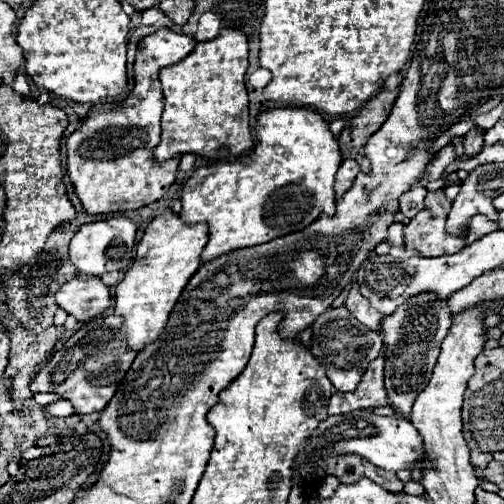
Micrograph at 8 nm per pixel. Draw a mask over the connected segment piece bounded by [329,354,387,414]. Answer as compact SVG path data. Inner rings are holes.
M381 354L369 364L355 392L335 392L329 402L329 414L345 414L351 410L373 410L377 406L385 406L387 394L383 386L383 366L385 358Z

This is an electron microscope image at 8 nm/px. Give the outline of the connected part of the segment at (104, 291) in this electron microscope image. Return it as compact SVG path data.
M75 276L59 288L55 298L79 322L87 322L111 306L111 292L97 276Z

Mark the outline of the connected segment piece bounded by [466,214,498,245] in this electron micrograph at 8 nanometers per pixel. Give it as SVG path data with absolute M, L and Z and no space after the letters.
M475 215L470 222L469 233L467 235L466 244L469 245L475 240L482 238L492 231L498 229L495 222L491 222L486 216Z

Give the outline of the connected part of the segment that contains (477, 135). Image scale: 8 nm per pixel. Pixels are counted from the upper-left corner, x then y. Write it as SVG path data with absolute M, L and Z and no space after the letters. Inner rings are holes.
M473 126L465 134L465 154L467 156L475 156L475 154L481 152L481 148L483 148L483 132L477 126Z

